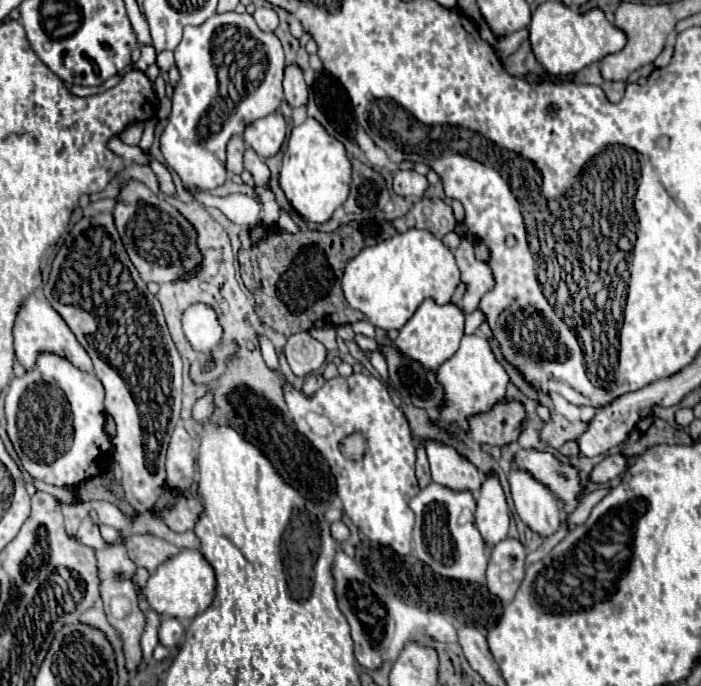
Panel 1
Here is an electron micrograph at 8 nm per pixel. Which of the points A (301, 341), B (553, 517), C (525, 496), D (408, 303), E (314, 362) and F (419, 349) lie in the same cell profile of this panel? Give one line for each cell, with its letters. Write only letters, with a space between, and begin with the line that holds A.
A E
B C
D
F

